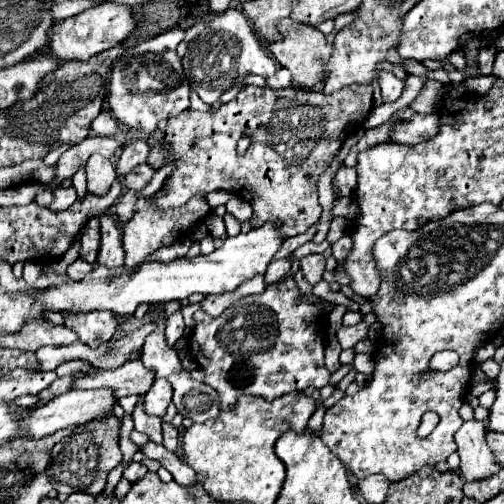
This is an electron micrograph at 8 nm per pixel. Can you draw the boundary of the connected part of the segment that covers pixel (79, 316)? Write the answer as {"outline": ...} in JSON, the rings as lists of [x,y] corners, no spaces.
{"outline":[[[63,311],[63,319],[65,325],[73,329],[79,335],[79,339],[89,347],[107,343],[115,335],[117,327],[115,315],[107,311],[89,311],[89,313]]]}

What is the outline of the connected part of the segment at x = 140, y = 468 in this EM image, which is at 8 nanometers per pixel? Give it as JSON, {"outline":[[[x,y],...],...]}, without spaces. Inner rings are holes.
{"outline":[[[131,461],[131,463],[125,467],[123,477],[125,477],[129,483],[135,483],[135,481],[137,481],[137,479],[141,479],[145,473],[147,473],[147,467],[145,467],[145,465]]]}

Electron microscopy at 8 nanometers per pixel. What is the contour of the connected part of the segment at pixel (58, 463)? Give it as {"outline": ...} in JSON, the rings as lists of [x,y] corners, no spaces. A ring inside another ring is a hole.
{"outline":[[[111,415],[111,421],[91,421],[87,425],[75,427],[69,437],[59,441],[51,449],[51,461],[45,469],[45,475],[51,481],[51,485],[55,485],[59,501],[65,501],[75,491],[99,495],[105,489],[109,471],[117,467],[123,457],[117,435],[119,435],[119,419]]]}

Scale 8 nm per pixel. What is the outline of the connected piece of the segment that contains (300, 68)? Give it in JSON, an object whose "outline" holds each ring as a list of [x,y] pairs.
{"outline":[[[281,19],[277,23],[277,31],[283,35],[281,41],[275,41],[269,45],[269,53],[273,55],[273,59],[291,71],[291,81],[295,87],[307,87],[311,89],[317,81],[325,81],[325,61],[329,59],[331,55],[331,47],[327,41],[325,41],[325,35],[319,33],[319,29],[315,27],[309,27],[309,25],[303,25],[303,23],[295,23],[293,19]]]}

